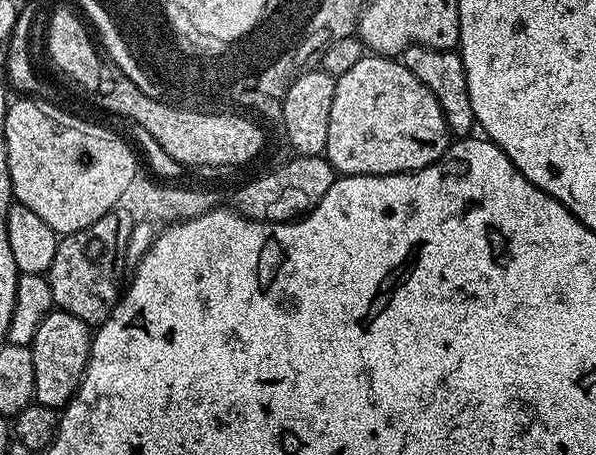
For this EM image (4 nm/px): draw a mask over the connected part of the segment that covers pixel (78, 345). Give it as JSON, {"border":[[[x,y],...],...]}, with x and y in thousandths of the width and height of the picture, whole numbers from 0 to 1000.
{"border":[[[87,679],[69,705],[62,723],[62,741],[55,741],[50,767],[57,809],[57,884],[91,899],[111,897],[131,859],[139,822],[148,807],[153,782],[154,721],[143,705],[122,697],[122,688],[109,688]]]}

